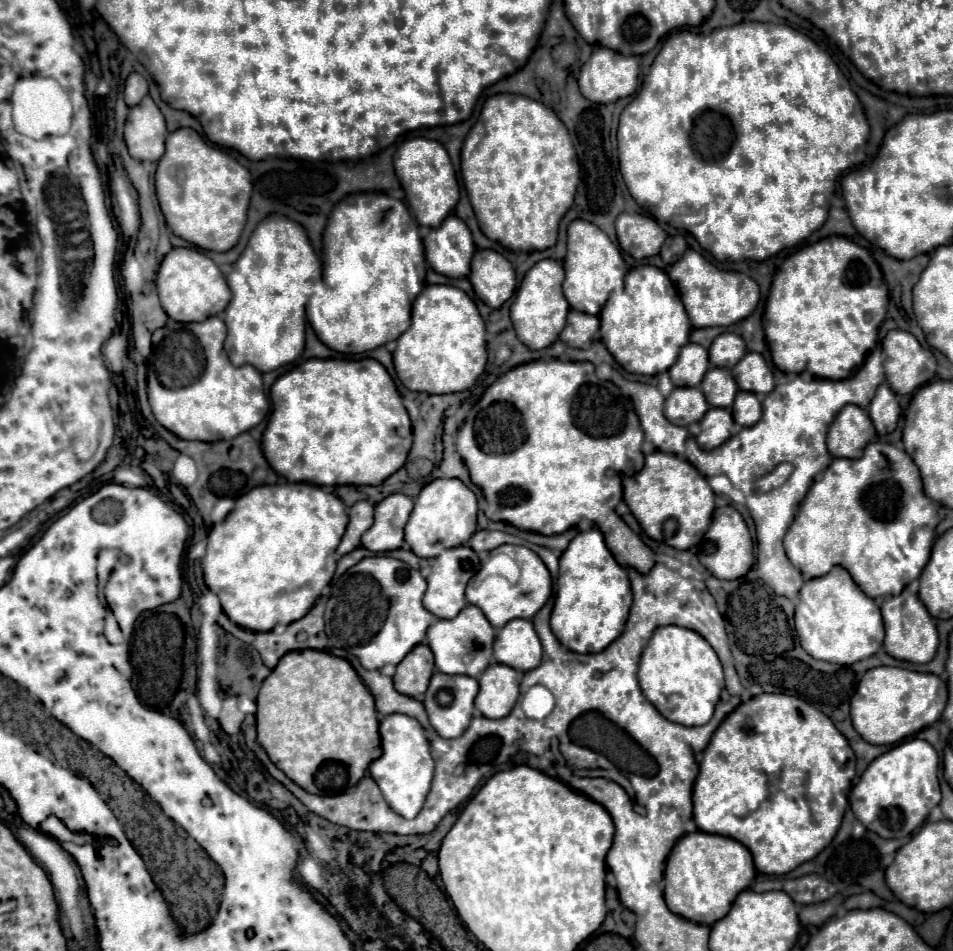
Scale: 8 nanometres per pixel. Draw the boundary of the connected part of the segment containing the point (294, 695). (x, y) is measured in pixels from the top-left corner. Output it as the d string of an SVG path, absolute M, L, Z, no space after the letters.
M300 650L288 652L280 658L278 666L270 672L258 692L258 744L266 750L268 758L280 768L292 782L296 782L306 792L318 794L314 784L314 774L318 766L326 760L344 762L350 770L350 784L358 784L364 776L368 764L380 756L380 734L378 734L378 718L374 708L374 698L366 690L364 682L356 674L356 670L338 656L320 652L320 650Z

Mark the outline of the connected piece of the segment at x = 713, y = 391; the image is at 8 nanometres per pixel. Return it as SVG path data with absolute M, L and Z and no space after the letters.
M710 368L700 386L708 404L714 408L730 408L738 392L736 380L726 368Z

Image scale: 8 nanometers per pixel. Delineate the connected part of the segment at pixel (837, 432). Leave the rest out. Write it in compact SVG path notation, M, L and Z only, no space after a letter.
M844 406L832 422L826 438L828 452L834 458L860 458L864 446L874 436L874 424L860 406Z

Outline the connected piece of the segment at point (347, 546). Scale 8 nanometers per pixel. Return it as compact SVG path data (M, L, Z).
M360 500L348 510L348 516L350 516L350 522L348 522L346 534L340 542L340 546L336 548L338 556L344 556L344 554L348 554L360 546L360 536L372 526L374 504L368 500Z

